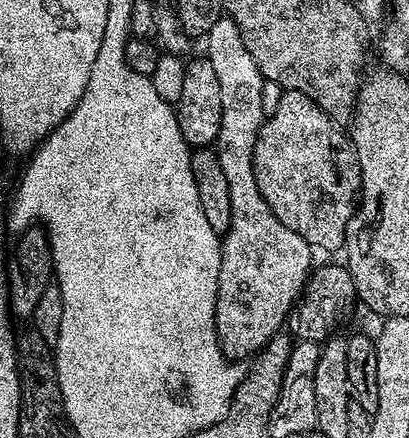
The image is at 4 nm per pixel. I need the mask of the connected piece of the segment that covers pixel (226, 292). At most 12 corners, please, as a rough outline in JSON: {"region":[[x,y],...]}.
{"region":[[223,17],[215,150],[231,193],[215,325],[256,356],[310,282],[315,251],[271,213],[253,150],[265,79]]}

